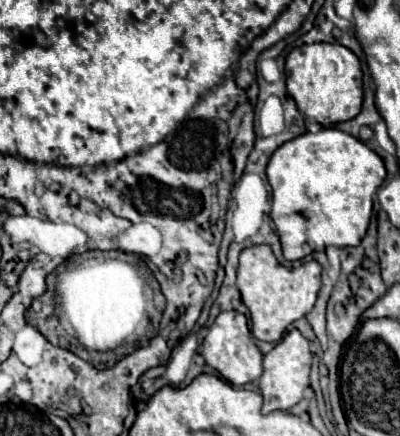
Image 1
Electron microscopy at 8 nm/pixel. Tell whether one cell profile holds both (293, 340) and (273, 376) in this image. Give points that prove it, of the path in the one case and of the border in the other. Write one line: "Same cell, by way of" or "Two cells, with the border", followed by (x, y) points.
Same cell, by way of (287, 361)

